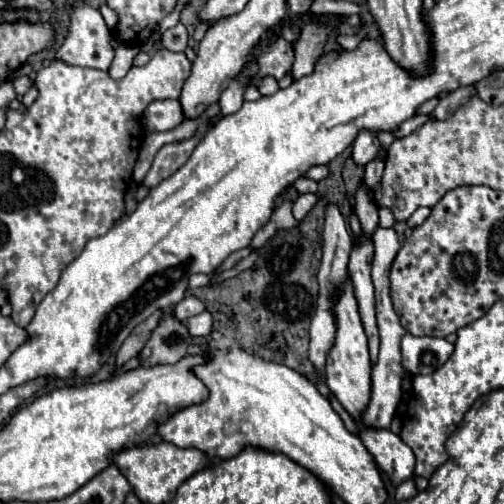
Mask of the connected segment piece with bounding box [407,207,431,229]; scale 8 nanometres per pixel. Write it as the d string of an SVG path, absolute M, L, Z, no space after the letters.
M419 207L419 209L417 209L417 211L415 211L415 213L413 213L413 215L407 219L407 225L409 225L411 229L419 227L419 225L421 225L421 223L423 223L423 221L429 217L429 211L431 211L429 207Z

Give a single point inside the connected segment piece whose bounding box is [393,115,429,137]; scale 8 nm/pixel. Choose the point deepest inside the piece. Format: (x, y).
(410, 125)

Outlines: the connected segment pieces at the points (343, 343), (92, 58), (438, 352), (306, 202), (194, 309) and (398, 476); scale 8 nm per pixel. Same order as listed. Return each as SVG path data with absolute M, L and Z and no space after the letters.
M351 281L345 285L345 293L337 301L337 339L333 345L333 351L329 353L329 363L327 363L327 385L331 393L337 397L337 401L345 407L345 411L359 421L363 411L369 405L371 399L371 359L369 359L369 349L367 349L367 337L361 325L361 317L357 311L357 301L351 289Z
M79 5L71 9L69 15L69 29L63 43L57 47L55 57L63 63L77 63L79 67L91 67L107 71L113 61L113 47L111 47L111 31L105 25L99 9L91 5Z
M405 335L401 341L401 351L403 351L403 367L411 375L419 373L433 373L439 369L449 355L453 353L453 345L445 339L439 337L415 337L415 335Z
M305 193L305 195L299 195L299 199L295 201L293 205L293 213L297 213L297 219L303 221L303 217L309 213L309 209L317 203L317 195L311 195L311 193Z
M185 297L181 303L177 303L175 305L175 309L173 309L173 315L179 319L179 321L183 321L183 319L187 319L187 317L193 317L193 315L199 315L199 313L203 313L205 311L205 305L197 299L197 297Z
M361 429L359 437L365 443L367 451L373 455L375 463L381 467L381 471L385 471L395 487L413 477L415 455L411 447L401 441L399 435L391 431Z

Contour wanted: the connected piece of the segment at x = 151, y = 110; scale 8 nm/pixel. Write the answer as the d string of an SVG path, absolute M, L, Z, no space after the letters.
M153 101L143 113L143 127L147 133L169 131L183 123L183 109L179 101Z

